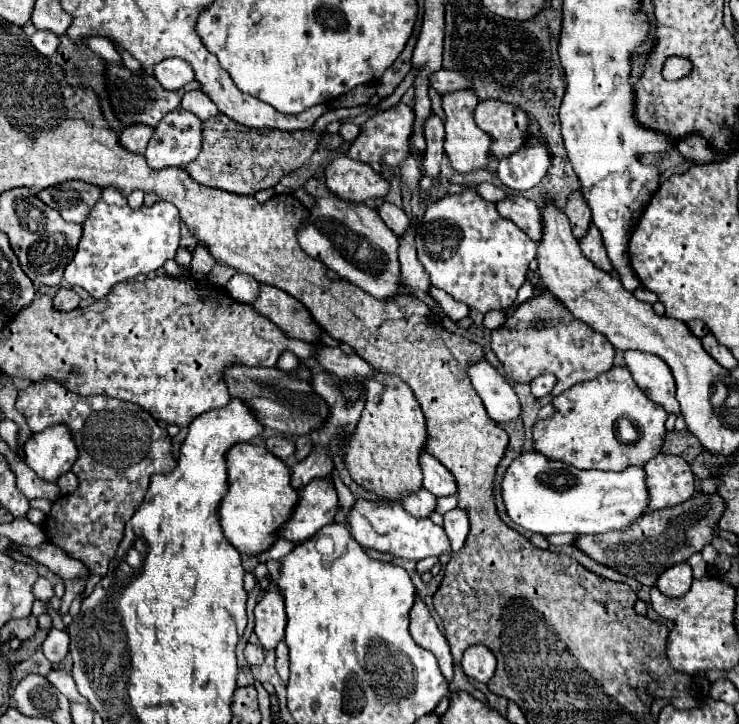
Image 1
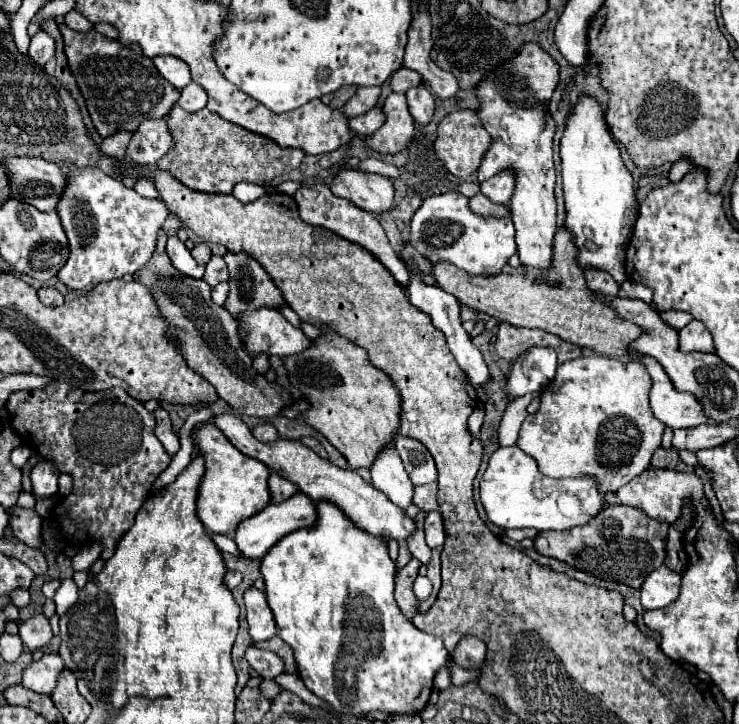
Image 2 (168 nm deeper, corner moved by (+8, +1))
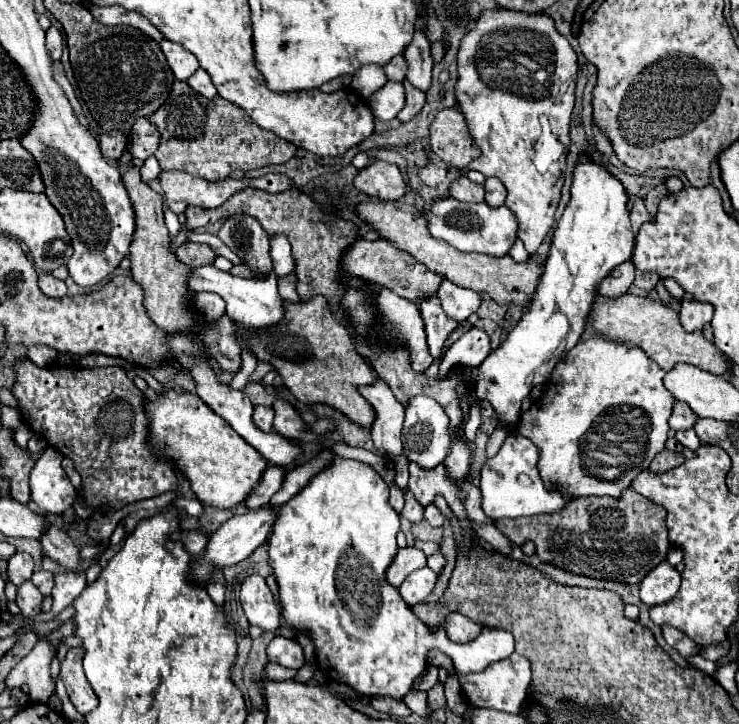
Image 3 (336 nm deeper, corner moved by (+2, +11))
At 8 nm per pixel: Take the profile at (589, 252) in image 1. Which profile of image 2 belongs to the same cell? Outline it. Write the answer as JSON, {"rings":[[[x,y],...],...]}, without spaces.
{"rings":[[[584,268],[584,278],[586,278],[586,284],[592,292],[602,292],[606,296],[616,296],[618,294],[620,284],[616,284],[612,280],[612,276],[608,276],[604,270]]]}

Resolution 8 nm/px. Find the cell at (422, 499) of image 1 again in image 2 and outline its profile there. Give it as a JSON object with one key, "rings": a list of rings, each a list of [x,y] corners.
{"rings":[[[390,446],[378,454],[374,466],[372,466],[372,484],[382,490],[396,506],[408,508],[412,504],[414,496],[414,484],[410,482],[404,464],[396,450]]]}

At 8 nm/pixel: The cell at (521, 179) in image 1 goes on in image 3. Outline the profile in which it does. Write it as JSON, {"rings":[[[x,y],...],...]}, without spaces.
{"rings":[[[486,178],[486,182],[484,182],[484,190],[486,190],[486,198],[484,198],[484,202],[486,202],[490,208],[498,208],[498,206],[504,204],[504,200],[506,200],[506,188],[502,186],[500,180]]]}

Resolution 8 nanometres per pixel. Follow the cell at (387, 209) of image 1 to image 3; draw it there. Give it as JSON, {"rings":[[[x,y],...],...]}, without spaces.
{"rings":[[[448,280],[442,282],[442,286],[438,290],[438,298],[442,302],[444,312],[454,320],[466,320],[482,304],[482,296],[478,292],[456,286],[456,284],[448,282]]]}

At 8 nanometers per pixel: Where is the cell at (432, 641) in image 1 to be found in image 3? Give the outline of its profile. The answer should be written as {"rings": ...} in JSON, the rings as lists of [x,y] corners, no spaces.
{"rings":[[[400,548],[398,554],[394,556],[392,564],[386,570],[386,580],[388,580],[388,584],[402,584],[410,572],[424,568],[424,566],[426,566],[426,556],[422,550]]]}

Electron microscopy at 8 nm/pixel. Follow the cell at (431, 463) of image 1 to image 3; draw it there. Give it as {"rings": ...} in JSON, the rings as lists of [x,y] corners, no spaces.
{"rings":[[[414,396],[406,404],[406,420],[402,428],[402,442],[404,452],[410,458],[410,462],[420,464],[422,468],[434,468],[444,462],[444,458],[450,452],[452,436],[450,436],[450,420],[444,412],[444,408],[428,396]]]}

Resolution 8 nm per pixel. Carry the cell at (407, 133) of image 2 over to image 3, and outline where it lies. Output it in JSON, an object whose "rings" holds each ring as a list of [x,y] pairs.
{"rings":[[[404,82],[404,88],[406,88],[406,106],[398,114],[400,122],[412,120],[424,106],[424,92],[422,90],[414,88],[410,82]]]}

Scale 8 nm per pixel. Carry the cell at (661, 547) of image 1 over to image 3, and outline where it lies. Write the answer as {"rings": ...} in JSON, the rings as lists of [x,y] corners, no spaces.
{"rings":[[[626,488],[620,498],[572,498],[560,512],[526,518],[502,518],[494,524],[512,542],[534,542],[536,554],[546,564],[572,574],[624,584],[638,584],[650,570],[666,560],[666,552],[670,548],[666,510],[646,500],[632,488]]]}

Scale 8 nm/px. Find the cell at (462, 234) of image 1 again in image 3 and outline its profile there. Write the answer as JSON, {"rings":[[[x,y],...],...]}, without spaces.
{"rings":[[[436,200],[430,208],[428,216],[428,228],[434,238],[446,240],[450,246],[462,252],[480,252],[490,256],[506,256],[510,246],[516,240],[518,222],[514,220],[514,212],[510,212],[506,206],[490,208],[488,204],[462,204],[458,200]]]}

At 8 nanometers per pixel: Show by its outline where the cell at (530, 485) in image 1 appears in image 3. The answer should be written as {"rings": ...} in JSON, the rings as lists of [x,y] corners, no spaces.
{"rings":[[[510,432],[504,440],[500,452],[486,460],[480,472],[480,494],[482,494],[482,510],[488,518],[520,518],[520,516],[534,516],[556,512],[564,508],[566,500],[556,490],[546,490],[538,472],[538,448],[530,444],[522,434]]]}

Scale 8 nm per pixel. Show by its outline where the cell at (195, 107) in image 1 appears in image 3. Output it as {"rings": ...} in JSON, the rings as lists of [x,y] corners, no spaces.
{"rings":[[[198,68],[190,78],[188,78],[188,84],[202,96],[206,98],[214,98],[216,96],[216,88],[212,84],[212,78],[210,74],[204,70],[204,68]]]}

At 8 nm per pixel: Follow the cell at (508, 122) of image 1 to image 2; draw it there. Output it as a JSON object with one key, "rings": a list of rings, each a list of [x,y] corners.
{"rings":[[[456,110],[456,112],[448,114],[440,122],[438,134],[436,134],[436,140],[434,140],[436,156],[444,162],[444,166],[454,176],[458,176],[462,180],[478,170],[478,166],[482,164],[482,158],[484,158],[484,154],[488,152],[490,146],[492,146],[492,136],[480,124],[480,118],[478,118],[476,110]]]}

